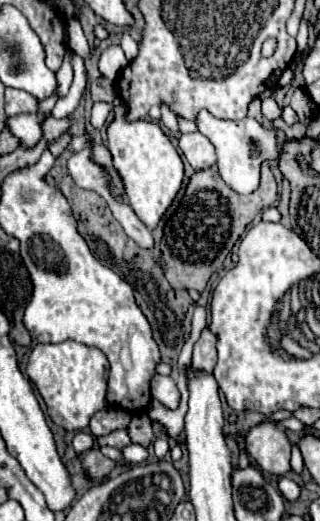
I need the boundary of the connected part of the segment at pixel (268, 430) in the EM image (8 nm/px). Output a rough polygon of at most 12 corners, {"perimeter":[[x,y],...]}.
{"perimeter":[[274,421],[248,429],[246,451],[262,471],[290,471],[292,447]]}

